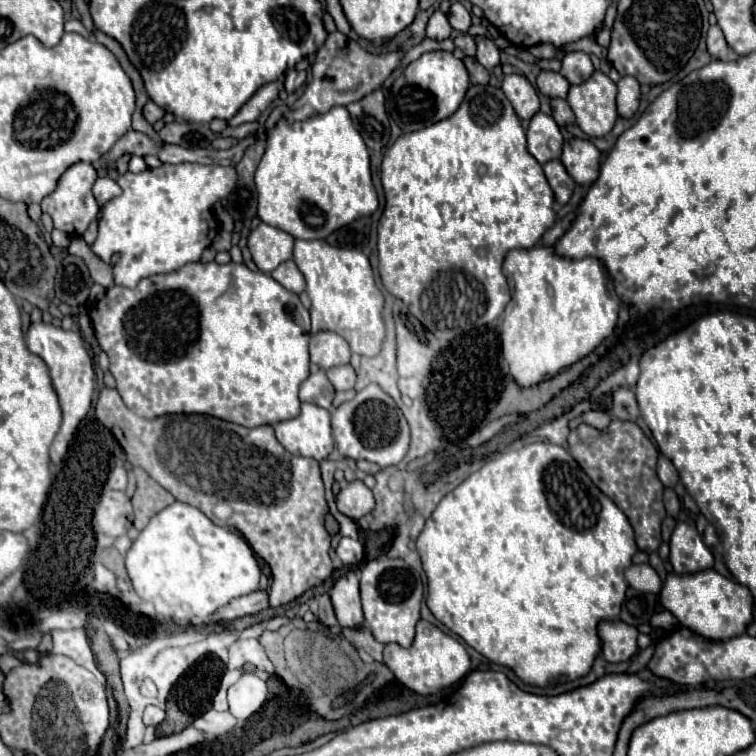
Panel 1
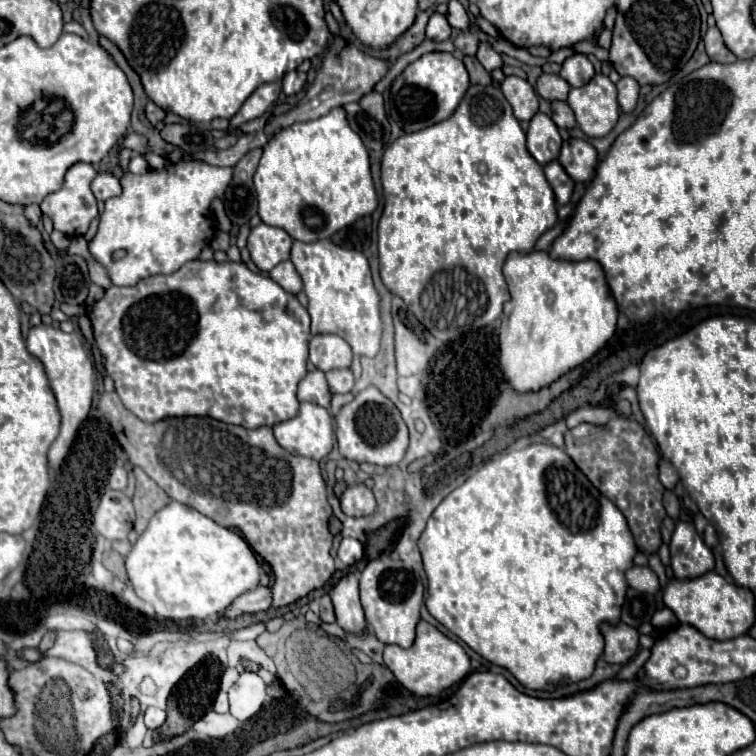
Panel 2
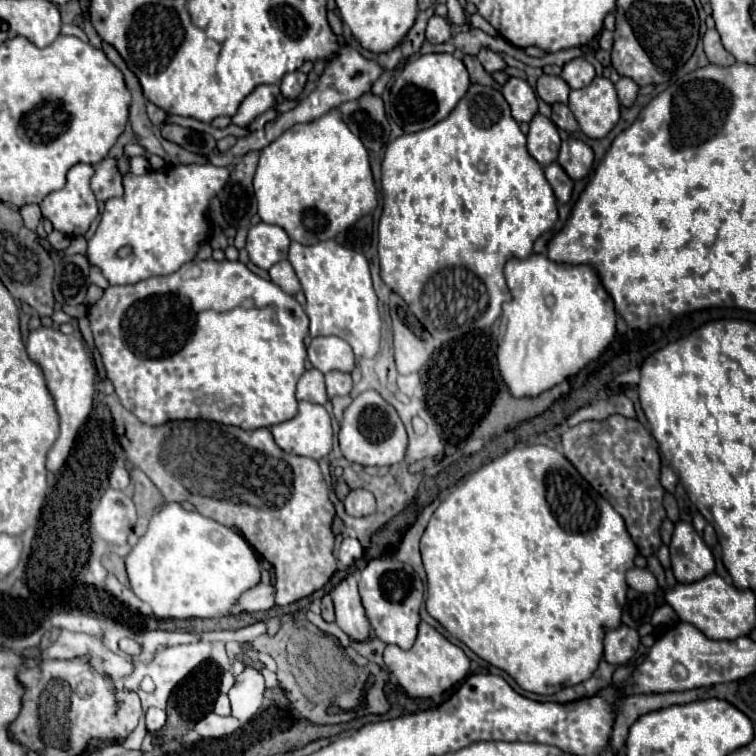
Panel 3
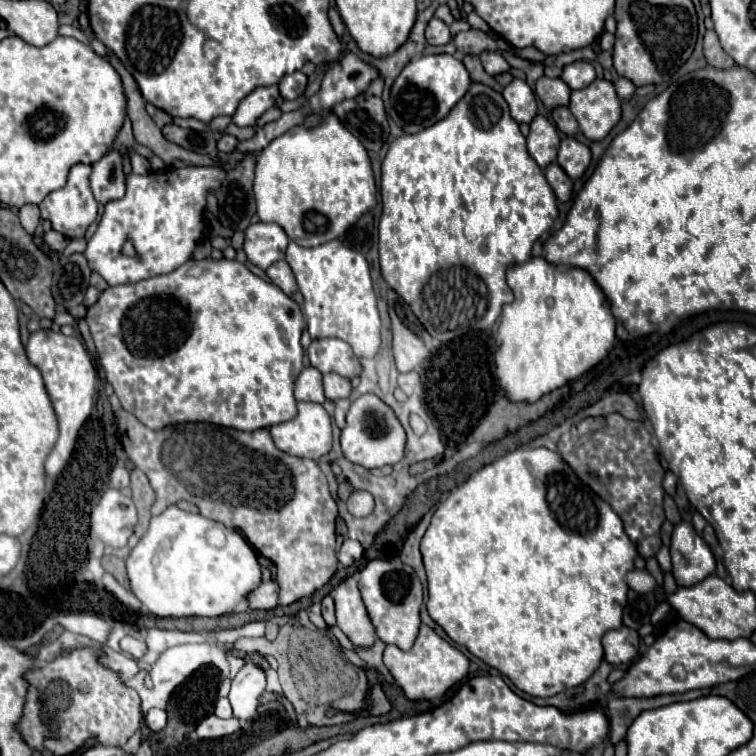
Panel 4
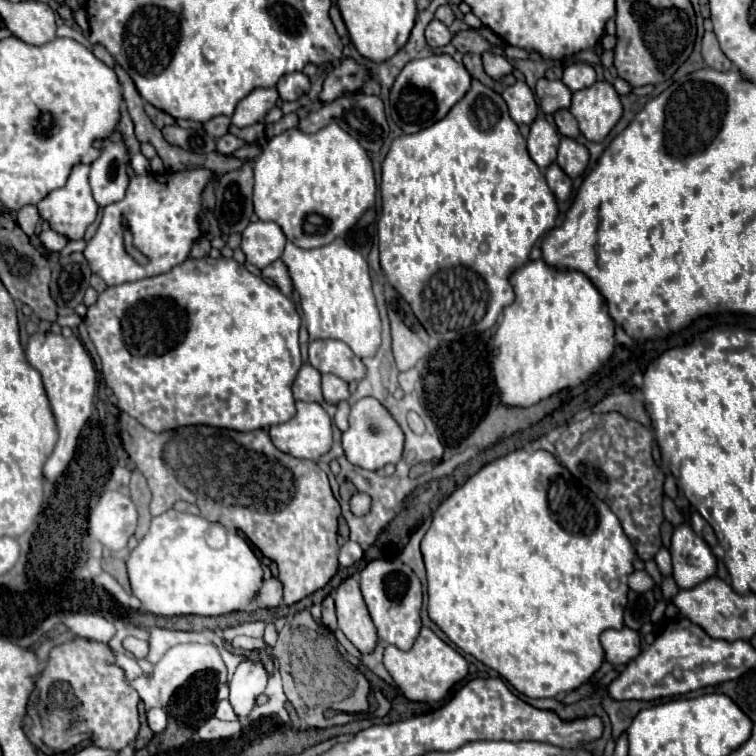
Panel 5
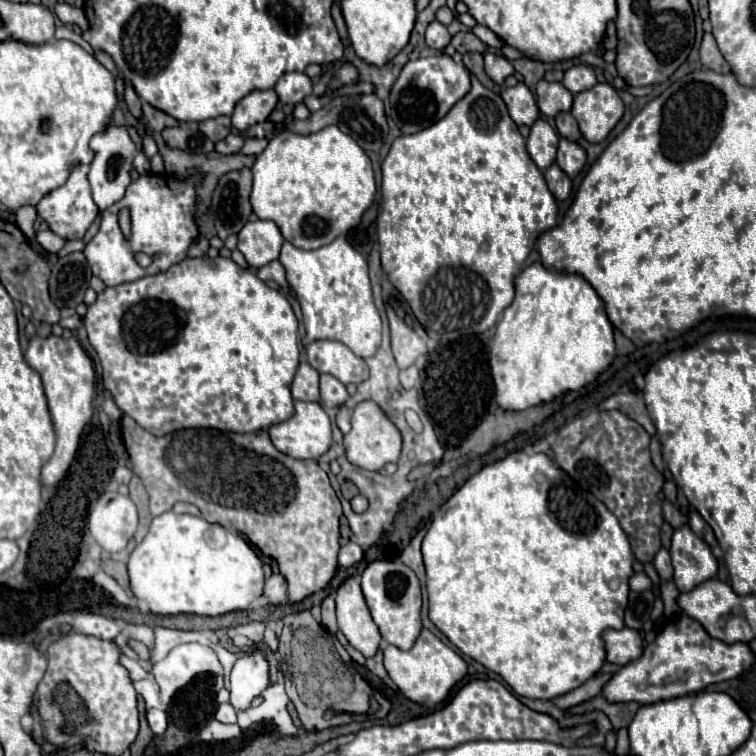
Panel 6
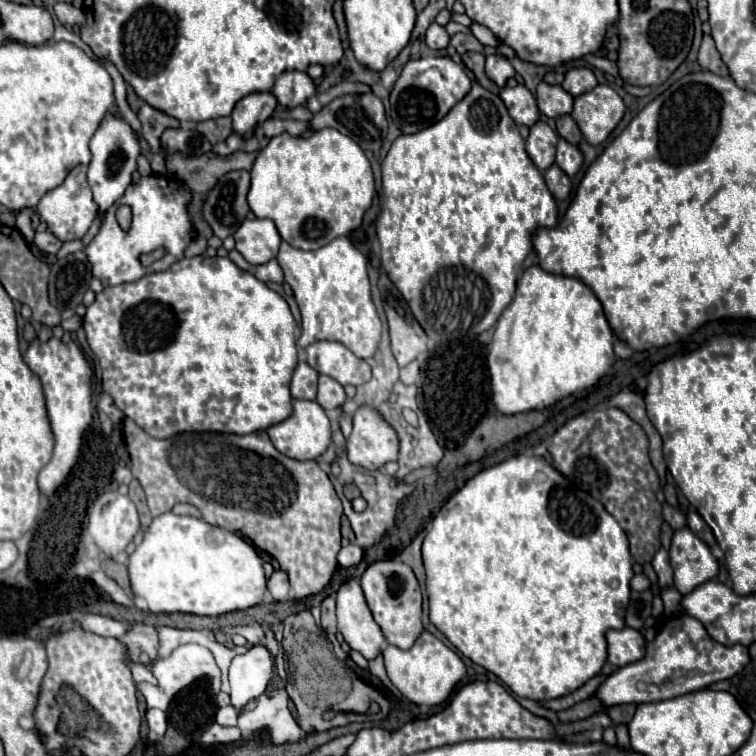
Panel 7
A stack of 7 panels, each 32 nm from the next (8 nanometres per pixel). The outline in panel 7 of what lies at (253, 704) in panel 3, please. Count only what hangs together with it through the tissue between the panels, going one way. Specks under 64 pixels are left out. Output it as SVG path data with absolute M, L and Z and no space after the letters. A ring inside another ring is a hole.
M256 644L236 656L230 666L230 700L236 710L242 710L250 700L262 696L272 678L272 658L266 646Z

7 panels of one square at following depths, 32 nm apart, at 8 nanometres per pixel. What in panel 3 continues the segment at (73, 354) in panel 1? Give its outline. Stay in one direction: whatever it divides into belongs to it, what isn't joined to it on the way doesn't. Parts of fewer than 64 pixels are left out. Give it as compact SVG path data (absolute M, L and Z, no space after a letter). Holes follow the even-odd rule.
M40 326L36 330L30 332L28 342L26 342L26 350L30 354L30 358L40 364L40 368L44 370L46 382L48 382L48 390L54 396L56 402L56 410L60 414L60 436L56 438L54 446L48 452L48 462L46 468L50 472L58 472L62 468L62 464L66 462L74 438L78 434L78 428L82 426L82 422L88 418L90 410L92 410L92 396L94 396L94 380L96 380L96 368L88 356L88 352L84 350L84 344L80 340L80 336L76 334L62 334L60 330L54 328L46 328Z

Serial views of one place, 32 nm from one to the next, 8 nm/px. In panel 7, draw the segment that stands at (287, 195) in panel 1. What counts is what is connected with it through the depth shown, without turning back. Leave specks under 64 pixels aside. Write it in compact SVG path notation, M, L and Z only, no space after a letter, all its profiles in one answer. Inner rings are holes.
M322 128L310 138L282 132L268 142L252 166L252 188L248 194L248 204L256 218L274 220L282 240L300 250L316 250L324 244L330 244L334 238L356 230L362 224L362 216L370 208L375 193L372 168L362 148L350 136L336 132L336 128Z

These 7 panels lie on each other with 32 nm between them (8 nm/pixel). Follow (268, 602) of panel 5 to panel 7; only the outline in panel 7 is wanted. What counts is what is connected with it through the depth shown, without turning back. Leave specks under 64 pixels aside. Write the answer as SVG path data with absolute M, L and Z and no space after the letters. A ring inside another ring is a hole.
M276 570L270 578L268 578L268 594L272 596L274 602L284 602L290 600L290 584L288 584L288 576L282 570Z

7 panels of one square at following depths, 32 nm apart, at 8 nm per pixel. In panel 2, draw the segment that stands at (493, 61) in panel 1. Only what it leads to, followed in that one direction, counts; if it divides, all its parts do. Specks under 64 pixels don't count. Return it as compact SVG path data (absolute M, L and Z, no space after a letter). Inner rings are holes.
M480 42L476 58L478 58L478 62L480 62L488 72L492 72L494 68L502 68L502 58L500 58L500 54L492 48L490 42Z

